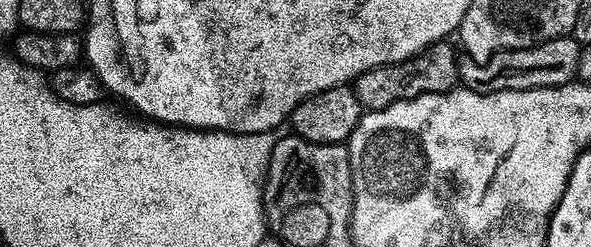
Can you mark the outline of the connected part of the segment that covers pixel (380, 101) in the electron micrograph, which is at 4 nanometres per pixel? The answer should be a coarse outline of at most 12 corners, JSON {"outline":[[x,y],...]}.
{"outline":[[449,40],[352,82],[366,111],[460,81]]}

